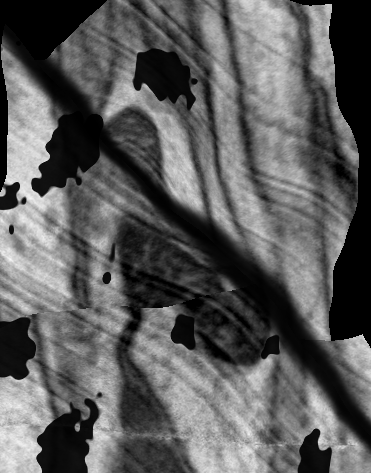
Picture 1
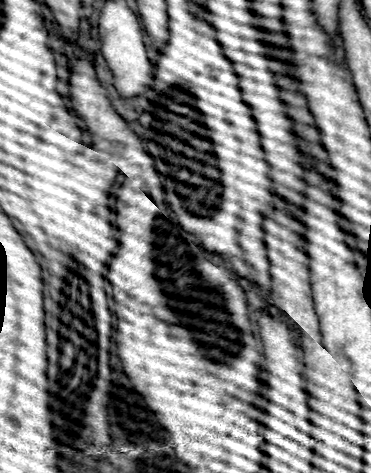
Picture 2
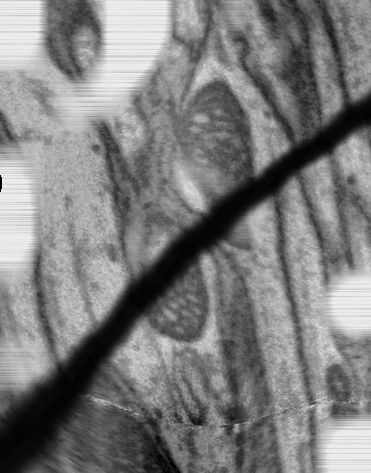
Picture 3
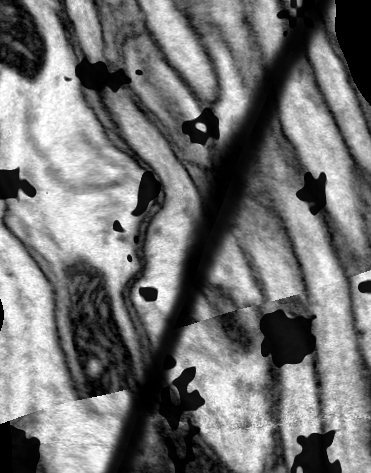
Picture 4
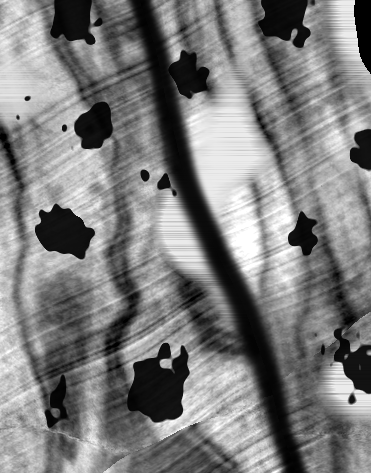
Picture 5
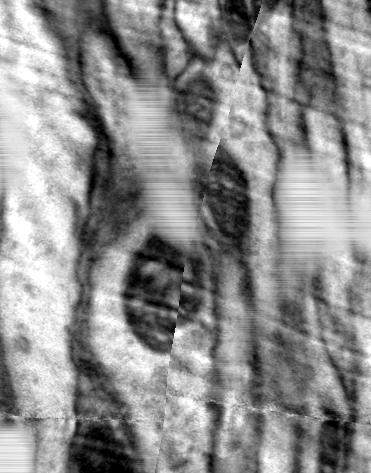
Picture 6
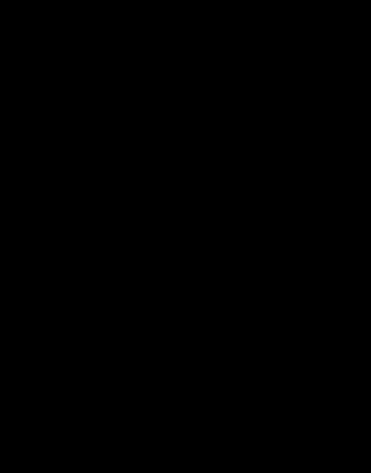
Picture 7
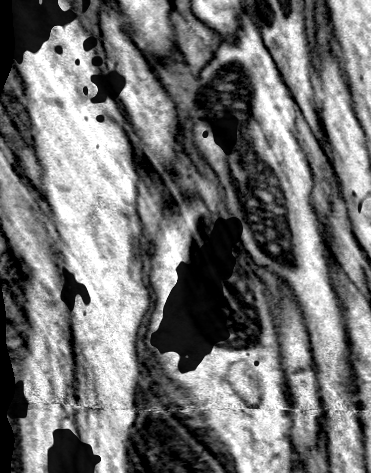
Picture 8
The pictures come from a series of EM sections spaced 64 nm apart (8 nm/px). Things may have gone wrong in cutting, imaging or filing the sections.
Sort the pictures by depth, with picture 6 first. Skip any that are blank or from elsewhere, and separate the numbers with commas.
6, 8, 3, 1, 5, 2, 4

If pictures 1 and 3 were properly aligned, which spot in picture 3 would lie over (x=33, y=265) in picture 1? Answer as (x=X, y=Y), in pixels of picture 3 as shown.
(x=84, y=260)

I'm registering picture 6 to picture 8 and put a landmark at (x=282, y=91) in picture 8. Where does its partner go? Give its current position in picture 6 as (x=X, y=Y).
(x=257, y=79)

